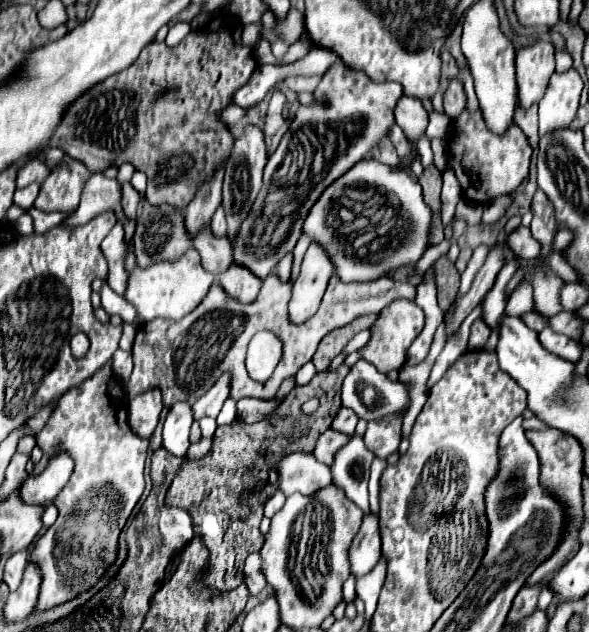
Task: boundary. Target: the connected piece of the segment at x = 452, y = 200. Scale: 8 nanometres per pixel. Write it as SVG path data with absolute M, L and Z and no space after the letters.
M444 170L444 186L442 186L442 224L444 224L444 228L452 222L454 210L456 210L456 204L460 198L462 198L462 192L460 192L454 172Z

